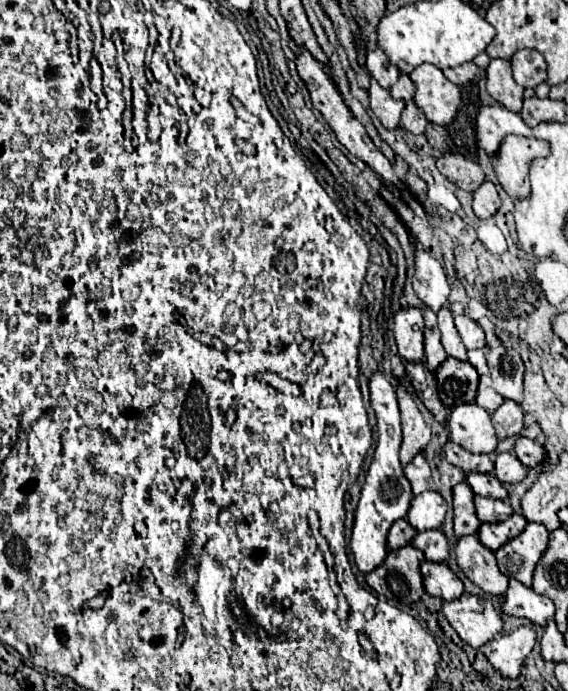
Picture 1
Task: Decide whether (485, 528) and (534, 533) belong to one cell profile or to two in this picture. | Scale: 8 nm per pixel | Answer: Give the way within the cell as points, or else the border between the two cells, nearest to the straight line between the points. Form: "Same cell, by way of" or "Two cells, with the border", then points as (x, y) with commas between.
Two cells, with the border (494, 552), (510, 539), (520, 535), (526, 528), (527, 522)

